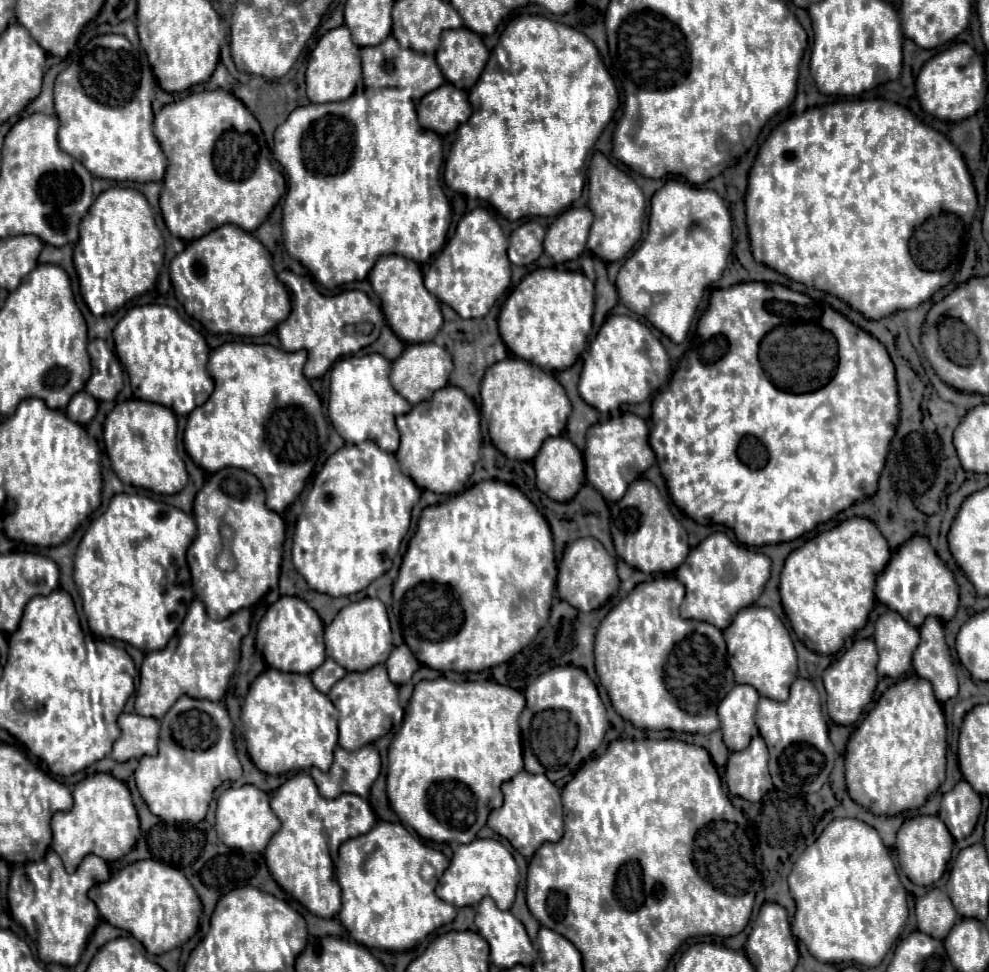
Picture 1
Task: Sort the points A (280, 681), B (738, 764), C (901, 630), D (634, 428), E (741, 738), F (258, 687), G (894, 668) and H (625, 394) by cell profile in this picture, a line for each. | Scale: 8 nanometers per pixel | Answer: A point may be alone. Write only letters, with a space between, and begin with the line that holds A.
A F
B
C G
D
E
H

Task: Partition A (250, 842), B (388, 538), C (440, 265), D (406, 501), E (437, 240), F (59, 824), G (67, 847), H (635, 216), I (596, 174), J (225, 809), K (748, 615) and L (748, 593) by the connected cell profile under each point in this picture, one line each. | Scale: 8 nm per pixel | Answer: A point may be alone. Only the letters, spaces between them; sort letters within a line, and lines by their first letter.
A J
B D
C
E
F G
H I
K
L

